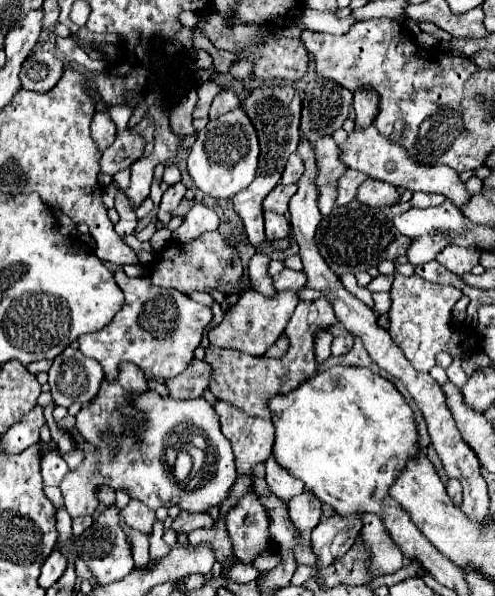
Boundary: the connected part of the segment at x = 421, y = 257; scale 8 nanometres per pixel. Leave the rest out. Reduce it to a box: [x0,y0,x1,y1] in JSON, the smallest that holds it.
[407,237,449,265]

